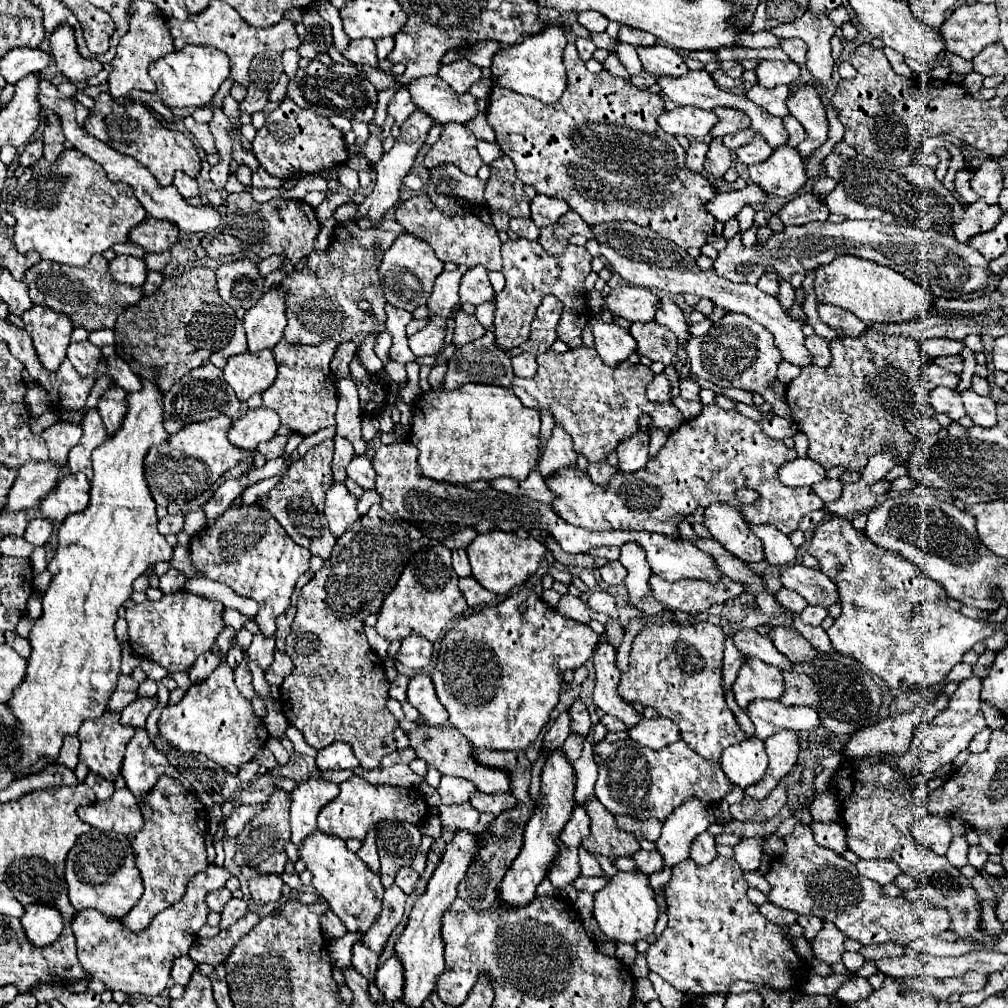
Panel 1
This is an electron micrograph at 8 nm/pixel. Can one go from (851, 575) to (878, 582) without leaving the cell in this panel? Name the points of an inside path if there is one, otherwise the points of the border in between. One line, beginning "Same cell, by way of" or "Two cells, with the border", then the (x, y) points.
Same cell, by way of (854, 579)

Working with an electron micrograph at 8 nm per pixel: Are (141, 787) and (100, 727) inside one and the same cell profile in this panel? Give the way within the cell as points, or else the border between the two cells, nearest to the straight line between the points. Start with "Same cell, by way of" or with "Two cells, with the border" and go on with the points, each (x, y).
Two cells, with the border (120, 774), (122, 770), (122, 763), (126, 754), (126, 747), (127, 744), (131, 741), (131, 738), (134, 736), (135, 729)

